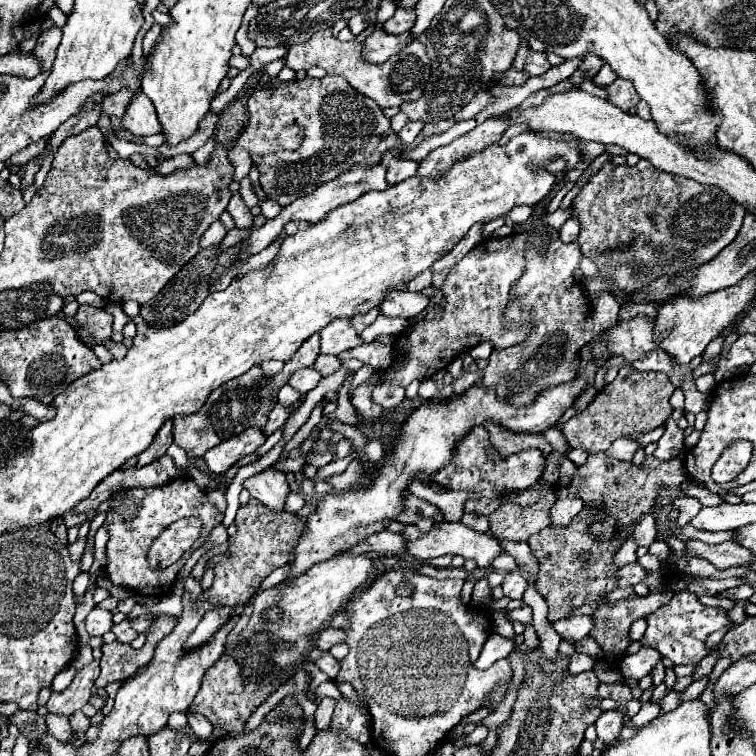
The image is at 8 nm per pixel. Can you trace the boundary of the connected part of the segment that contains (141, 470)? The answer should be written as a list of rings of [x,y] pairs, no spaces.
[[[168,455],[160,457],[158,461],[154,461],[146,467],[116,469],[104,481],[100,481],[100,485],[96,485],[96,489],[84,501],[80,501],[74,507],[74,513],[86,513],[86,511],[98,509],[98,505],[102,501],[106,501],[108,495],[112,495],[114,491],[118,491],[122,487],[156,487],[156,485],[164,485],[176,477],[182,477],[182,473]]]

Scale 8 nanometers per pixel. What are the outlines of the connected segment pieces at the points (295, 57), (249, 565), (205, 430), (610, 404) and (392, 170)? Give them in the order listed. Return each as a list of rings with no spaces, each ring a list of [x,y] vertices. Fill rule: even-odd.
[[[330,29],[318,31],[306,43],[290,45],[290,51],[284,57],[284,61],[286,61],[286,67],[290,67],[294,71],[310,69],[316,65],[316,67],[322,67],[328,75],[342,75],[356,91],[374,99],[382,109],[384,107],[398,107],[406,101],[416,101],[422,95],[422,89],[426,87],[426,81],[430,75],[430,61],[428,61],[424,45],[418,39],[414,39],[404,51],[390,57],[388,61],[374,65],[362,57],[362,43],[360,41],[356,41],[356,39],[350,43],[338,41],[332,37]]]
[[[250,497],[250,501],[238,509],[234,523],[238,527],[238,533],[234,537],[228,537],[228,559],[214,567],[212,587],[200,595],[204,601],[230,607],[244,605],[274,569],[292,561],[292,549],[298,537],[302,537],[304,533],[306,519],[286,511],[270,511],[266,505],[260,505],[260,501]]]
[[[315,333],[304,341],[291,360],[284,363],[280,373],[266,375],[258,365],[254,365],[248,373],[244,373],[244,377],[236,377],[236,381],[228,381],[220,385],[220,389],[216,389],[216,393],[208,397],[204,409],[198,409],[196,413],[188,413],[188,415],[184,413],[182,417],[174,417],[174,443],[186,451],[192,451],[196,457],[202,457],[208,449],[216,447],[218,443],[234,435],[240,435],[246,427],[264,427],[268,421],[268,413],[276,405],[278,387],[286,385],[288,377],[294,371],[302,367],[310,367],[318,357],[318,353],[320,353],[320,335]]]
[[[622,367],[616,379],[608,383],[582,413],[574,415],[562,425],[562,433],[571,448],[581,447],[589,454],[606,451],[612,445],[612,441],[616,441],[618,437],[642,435],[664,425],[672,413],[672,407],[668,401],[674,389],[676,387],[668,381],[664,373],[658,373],[658,371],[640,373],[640,371],[634,371],[632,367]],[[590,425],[594,425],[592,435],[590,435]]]
[[[394,157],[388,161],[388,185],[396,185],[408,177],[414,177],[418,169],[418,161],[410,161],[404,157]]]

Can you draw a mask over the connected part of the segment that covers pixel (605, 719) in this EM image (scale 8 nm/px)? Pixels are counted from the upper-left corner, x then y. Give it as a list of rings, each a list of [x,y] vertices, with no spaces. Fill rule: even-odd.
[[[604,711],[598,717],[598,721],[594,723],[598,737],[602,741],[606,741],[608,745],[614,745],[620,735],[620,729],[622,729],[622,719],[624,719],[624,715],[620,711]]]

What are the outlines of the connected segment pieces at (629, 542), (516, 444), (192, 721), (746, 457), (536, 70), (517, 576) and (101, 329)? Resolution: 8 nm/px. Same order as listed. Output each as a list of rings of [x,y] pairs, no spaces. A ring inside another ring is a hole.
[[[631,538],[625,540],[614,557],[614,563],[616,566],[622,568],[629,563],[635,562],[637,560],[637,555],[635,554],[637,548],[638,545]]]
[[[485,423],[483,426],[489,433],[492,445],[502,457],[508,457],[528,448],[540,449],[544,455],[552,451],[548,441],[544,441],[544,435],[540,433],[517,433],[492,423]]]
[[[200,713],[188,715],[188,725],[190,725],[190,729],[198,741],[210,741],[212,739],[214,727],[210,725],[210,721],[204,715],[200,715]]]
[[[736,441],[732,443],[722,457],[716,461],[712,469],[712,479],[716,483],[728,483],[732,481],[738,473],[742,473],[752,457],[752,443],[748,441]]]
[[[528,49],[528,57],[526,57],[526,67],[524,71],[528,71],[530,75],[542,75],[550,69],[546,53],[536,53],[532,49]]]
[[[510,571],[504,575],[504,583],[502,583],[502,589],[504,589],[504,595],[510,597],[510,599],[522,599],[524,591],[526,591],[526,585],[528,585],[528,577],[522,573],[522,571]]]
[[[80,305],[74,319],[76,319],[80,329],[87,329],[92,336],[80,337],[80,341],[88,347],[92,347],[94,343],[106,343],[112,337],[112,315],[106,313],[104,309],[96,309],[96,307],[90,307],[90,305]]]

